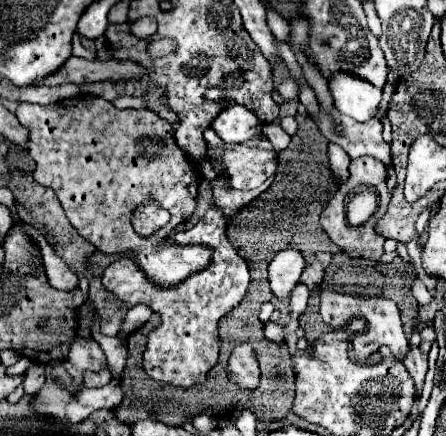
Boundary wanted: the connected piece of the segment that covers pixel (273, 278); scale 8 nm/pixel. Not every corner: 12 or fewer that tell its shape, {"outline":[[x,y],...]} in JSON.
{"outline":[[295,247],[269,263],[271,293],[287,301],[305,269]]}

